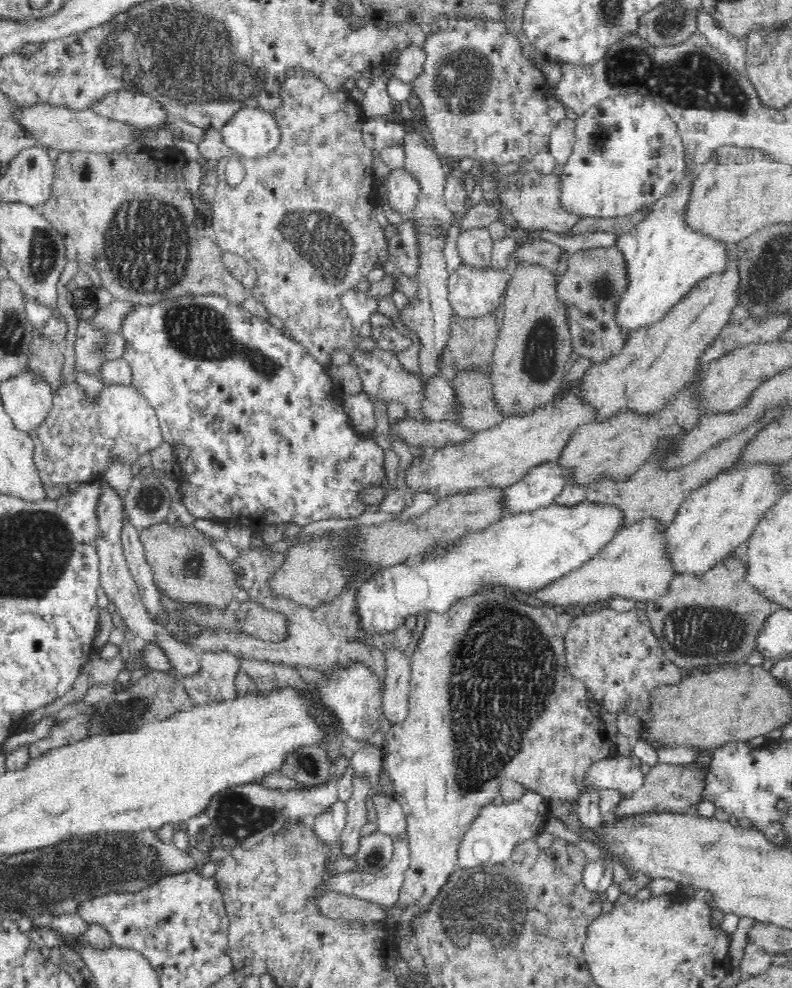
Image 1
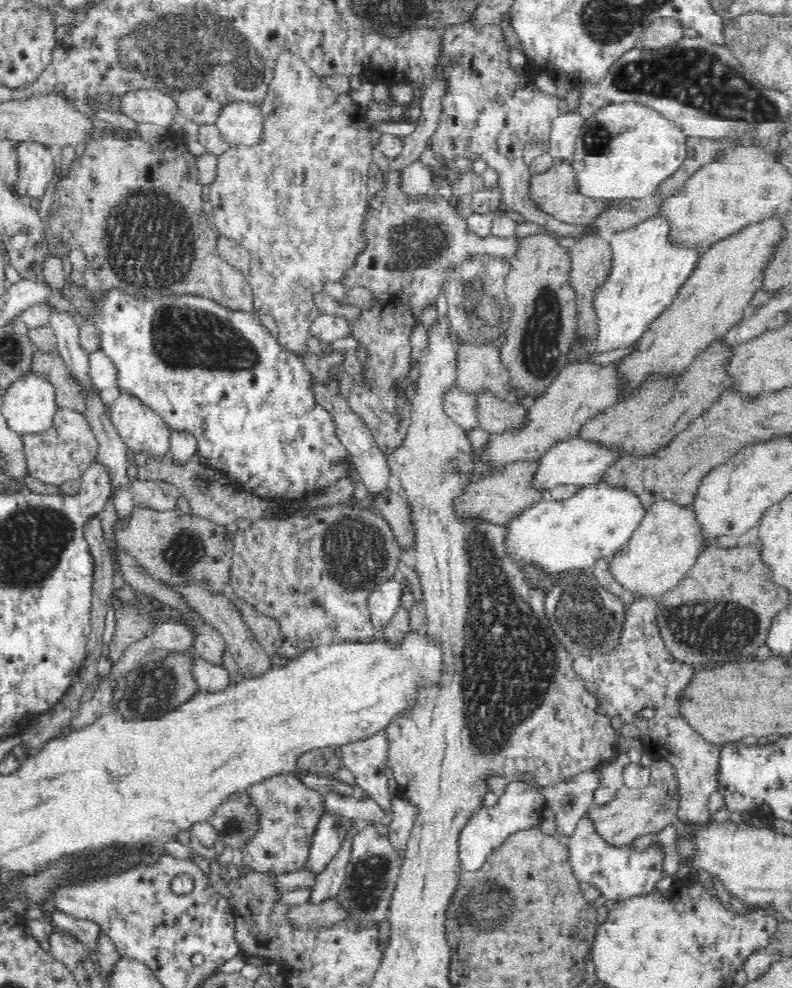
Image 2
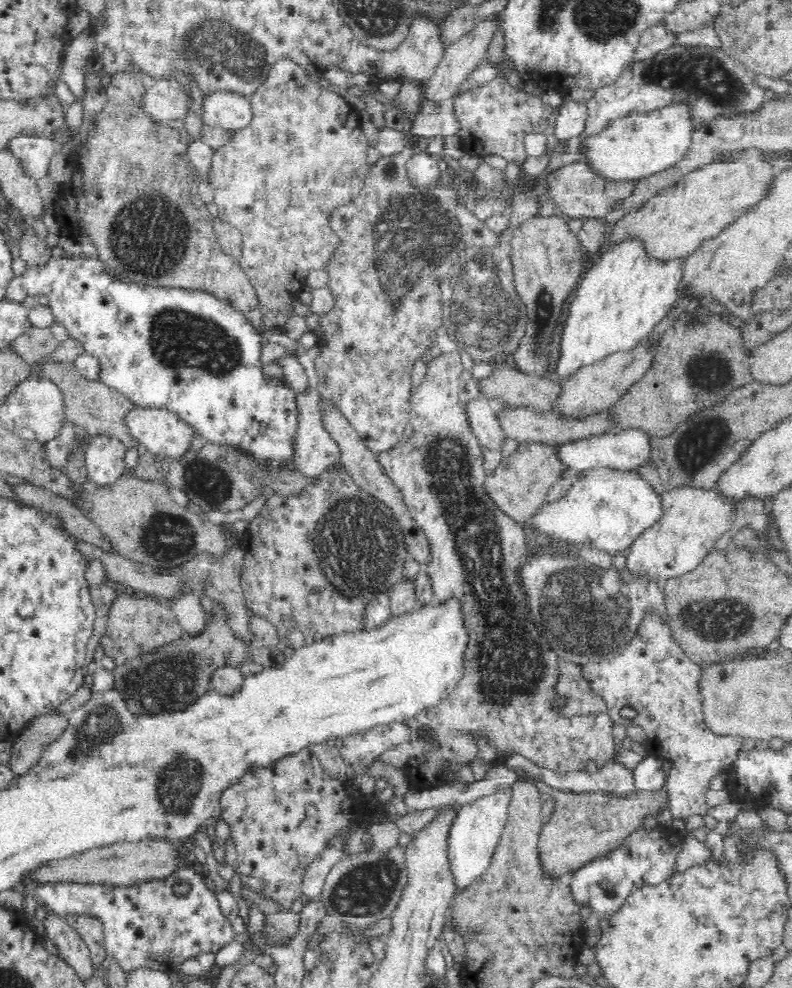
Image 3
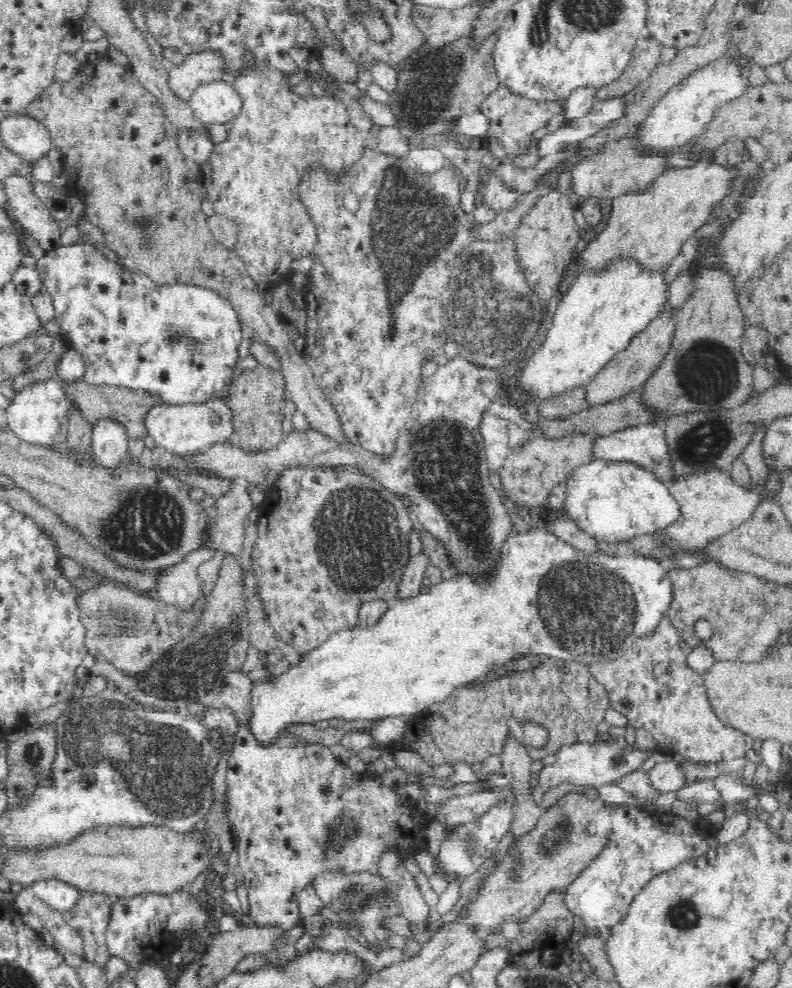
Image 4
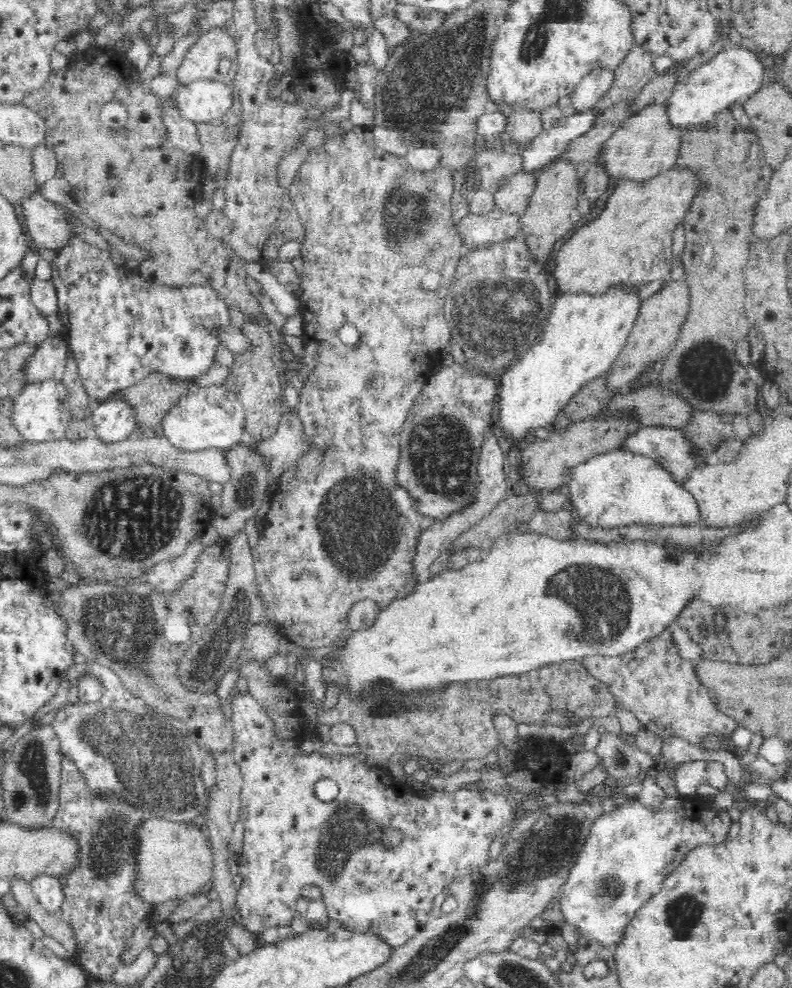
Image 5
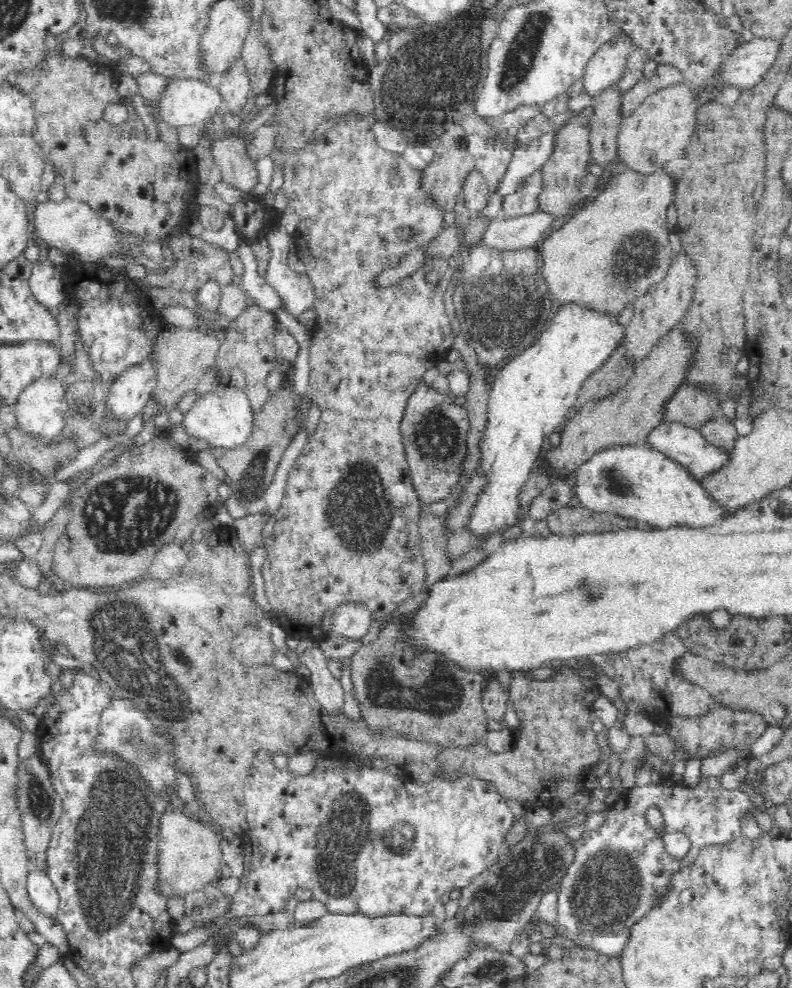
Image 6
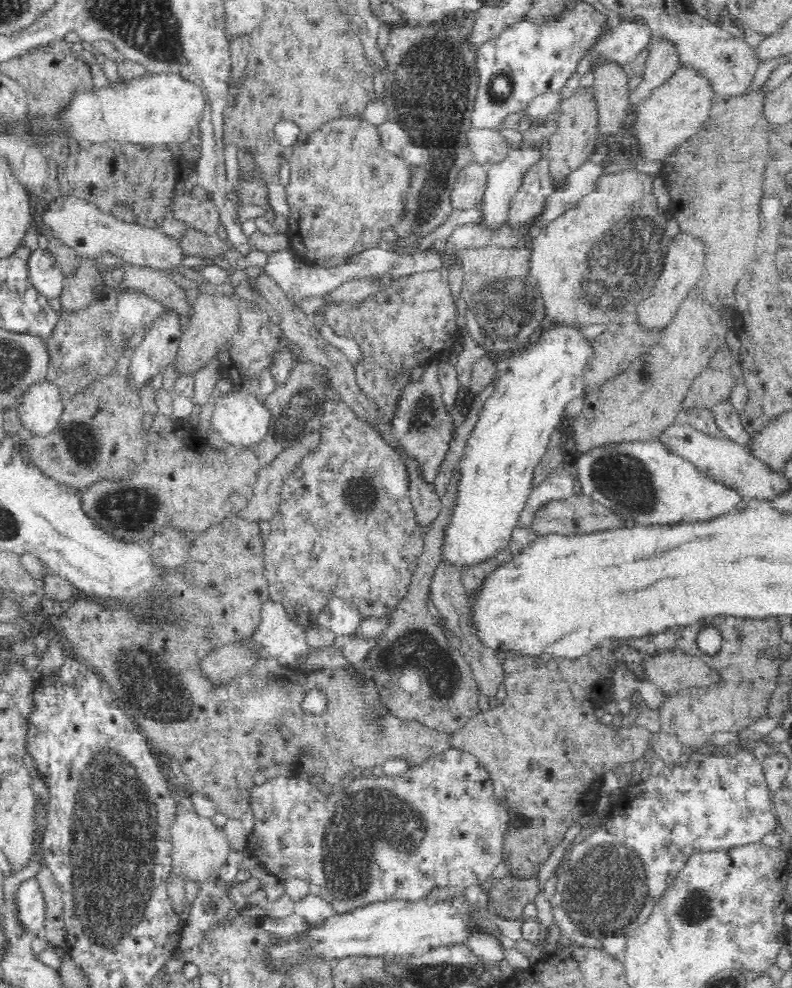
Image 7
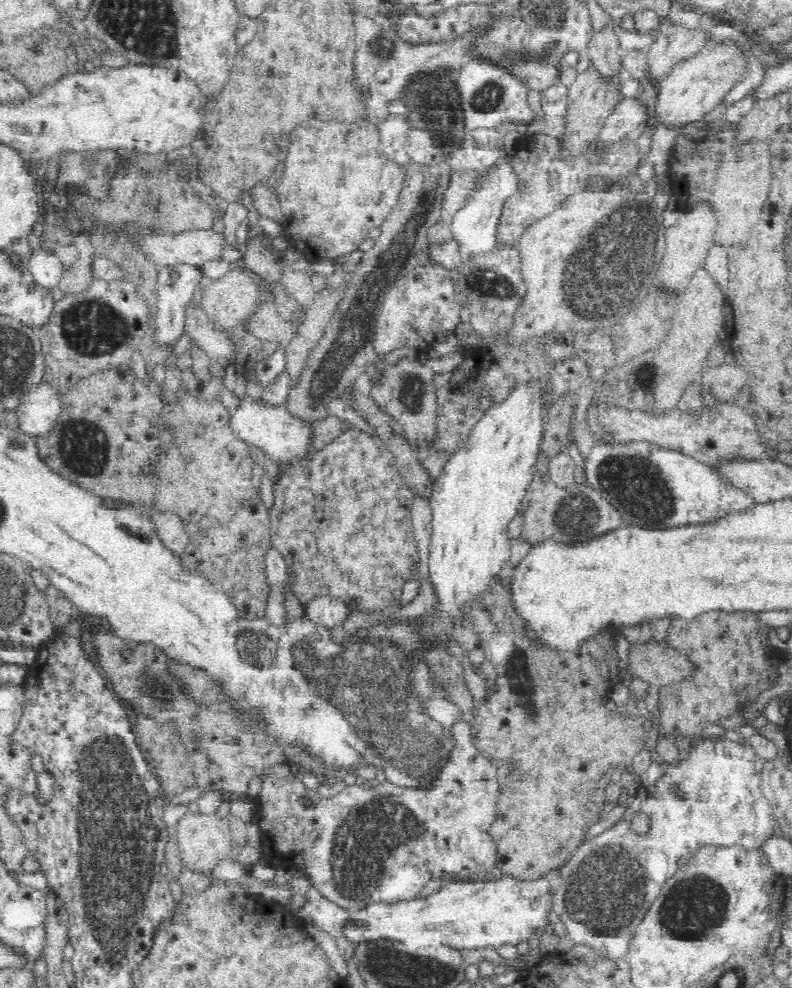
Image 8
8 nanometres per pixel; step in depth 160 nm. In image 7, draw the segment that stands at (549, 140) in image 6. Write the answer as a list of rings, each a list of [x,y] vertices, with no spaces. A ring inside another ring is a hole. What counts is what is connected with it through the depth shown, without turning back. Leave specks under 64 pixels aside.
[[[544,148],[509,149],[507,157],[492,164],[487,172],[486,188],[480,201],[480,224],[496,232],[507,222],[510,200],[521,185],[525,172],[540,158]]]

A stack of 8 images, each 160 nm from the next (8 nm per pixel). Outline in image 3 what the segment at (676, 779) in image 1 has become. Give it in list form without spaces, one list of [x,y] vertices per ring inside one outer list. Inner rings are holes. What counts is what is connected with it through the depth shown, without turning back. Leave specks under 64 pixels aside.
[[[639,789],[634,792],[634,795],[628,797],[616,797],[613,795],[599,797],[599,793],[573,793],[557,791],[552,794],[555,800],[555,807],[558,810],[568,810],[572,808],[574,814],[594,814],[599,819],[603,820],[597,826],[582,826],[578,830],[570,830],[568,834],[562,828],[556,828],[552,820],[548,820],[542,825],[539,832],[539,840],[537,844],[537,860],[542,866],[542,872],[546,879],[566,880],[572,878],[577,871],[580,871],[583,866],[590,864],[594,859],[599,859],[605,852],[610,852],[616,848],[621,840],[624,840],[626,833],[632,832],[637,824],[642,823],[642,820],[650,815],[657,817],[666,809],[669,804],[666,790],[660,792],[644,791]]]

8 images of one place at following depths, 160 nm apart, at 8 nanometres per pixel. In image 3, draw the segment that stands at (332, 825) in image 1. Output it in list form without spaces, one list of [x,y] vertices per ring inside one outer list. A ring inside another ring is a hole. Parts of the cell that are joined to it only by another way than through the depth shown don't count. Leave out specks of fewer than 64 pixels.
[[[341,838],[330,840],[322,854],[314,860],[314,863],[310,864],[310,868],[302,882],[301,894],[308,896],[310,900],[318,899],[321,896],[321,890],[326,882],[326,876],[328,876],[328,872],[332,868],[331,866],[343,857]],[[334,843],[336,843],[336,846],[333,846]]]

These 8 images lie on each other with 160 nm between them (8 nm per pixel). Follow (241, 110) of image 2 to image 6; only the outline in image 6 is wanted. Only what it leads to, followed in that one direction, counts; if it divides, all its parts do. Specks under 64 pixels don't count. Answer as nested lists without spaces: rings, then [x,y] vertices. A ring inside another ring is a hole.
[[[171,78],[159,92],[158,100],[150,101],[149,106],[154,108],[151,116],[156,122],[166,122],[172,128],[183,128],[192,125],[205,126],[209,121],[217,120],[224,102],[217,88],[200,79]]]

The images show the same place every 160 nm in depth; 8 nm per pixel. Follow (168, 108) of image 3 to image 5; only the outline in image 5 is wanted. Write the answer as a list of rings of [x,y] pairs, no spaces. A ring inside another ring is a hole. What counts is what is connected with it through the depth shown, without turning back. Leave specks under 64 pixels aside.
[[[216,25],[202,32],[195,44],[190,46],[183,62],[178,66],[177,77],[179,84],[188,84],[200,79],[218,80],[223,83],[231,82],[237,74],[239,51],[236,39],[232,35],[232,25]]]

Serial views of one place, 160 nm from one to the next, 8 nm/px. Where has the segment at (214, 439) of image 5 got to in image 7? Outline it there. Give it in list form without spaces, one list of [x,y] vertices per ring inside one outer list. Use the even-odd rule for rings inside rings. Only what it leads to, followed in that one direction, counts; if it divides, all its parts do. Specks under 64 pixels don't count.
[[[238,390],[238,392],[230,392],[224,394],[218,402],[216,402],[216,414],[212,418],[214,429],[218,430],[224,436],[236,436],[236,444],[244,444],[244,447],[250,444],[259,444],[267,438],[270,432],[270,420],[272,420],[272,411],[266,402],[260,402],[256,396],[252,396],[246,390]]]

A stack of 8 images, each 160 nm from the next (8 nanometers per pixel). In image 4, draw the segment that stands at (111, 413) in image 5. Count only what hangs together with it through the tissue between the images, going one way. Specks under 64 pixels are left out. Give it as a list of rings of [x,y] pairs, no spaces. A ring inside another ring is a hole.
[[[104,416],[94,424],[91,446],[99,466],[114,468],[125,461],[128,450],[126,426]]]

